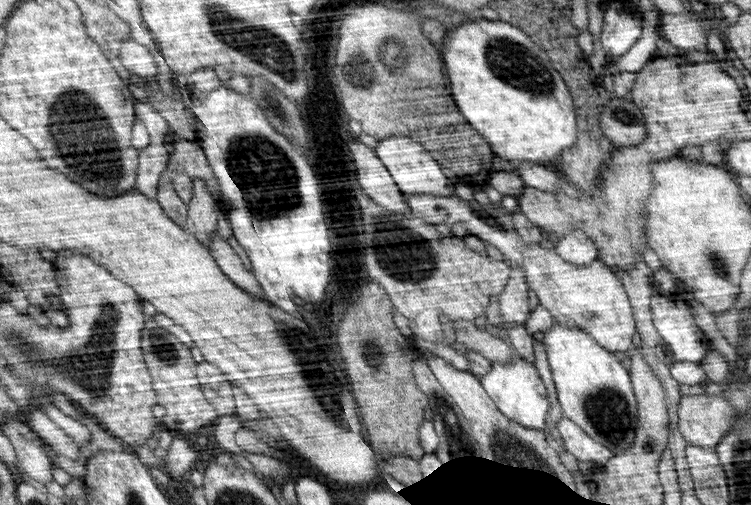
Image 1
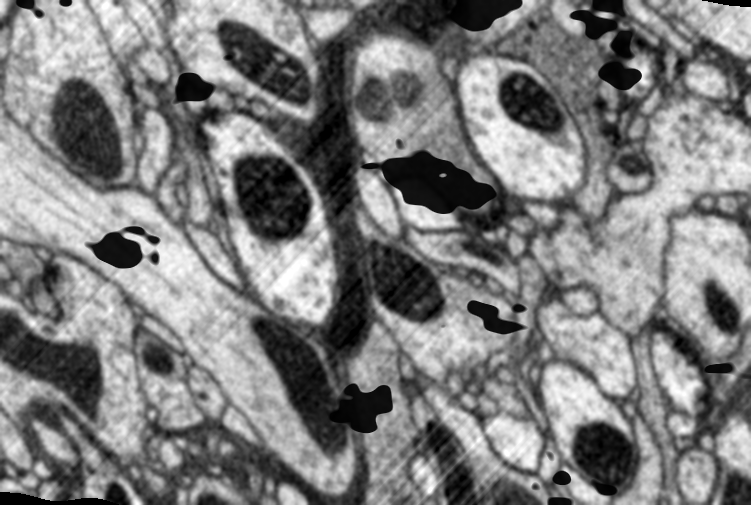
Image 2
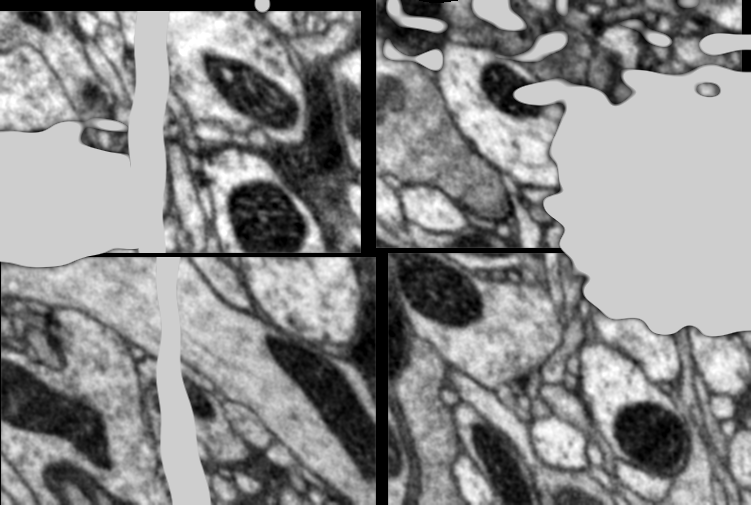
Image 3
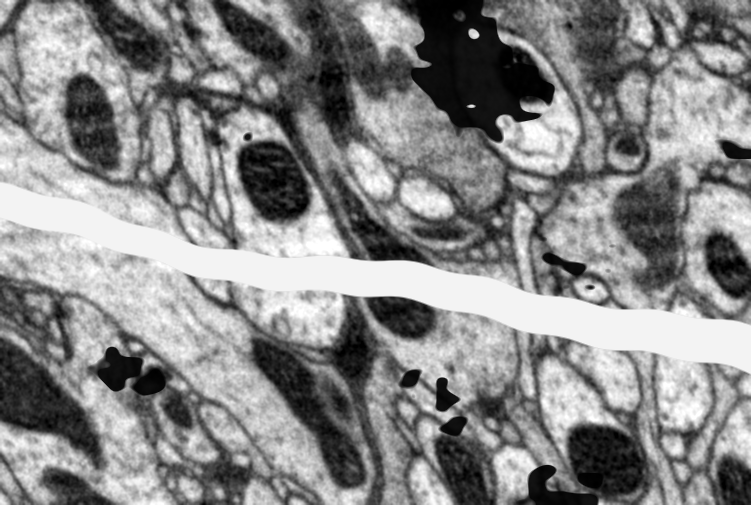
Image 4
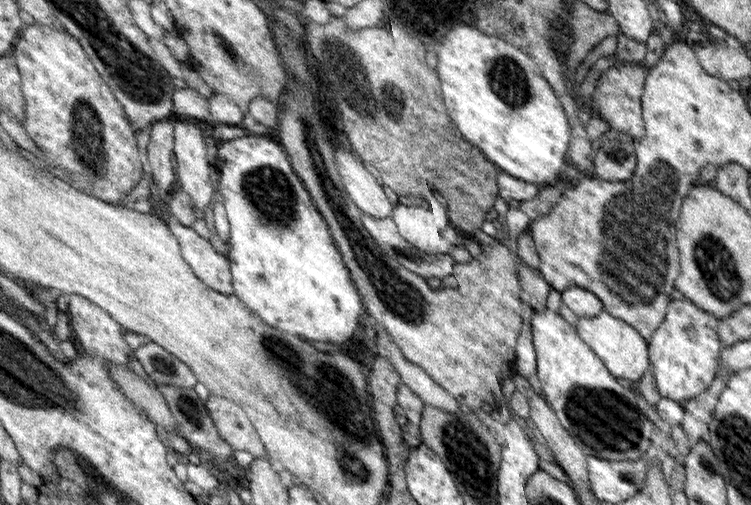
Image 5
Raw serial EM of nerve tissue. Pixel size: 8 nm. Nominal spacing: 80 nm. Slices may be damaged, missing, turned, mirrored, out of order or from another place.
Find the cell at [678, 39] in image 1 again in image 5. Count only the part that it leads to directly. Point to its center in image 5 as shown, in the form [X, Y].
[728, 63]

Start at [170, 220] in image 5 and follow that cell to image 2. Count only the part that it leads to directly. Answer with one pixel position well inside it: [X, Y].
[214, 256]

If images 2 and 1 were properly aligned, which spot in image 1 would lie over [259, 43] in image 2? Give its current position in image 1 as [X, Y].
[239, 16]

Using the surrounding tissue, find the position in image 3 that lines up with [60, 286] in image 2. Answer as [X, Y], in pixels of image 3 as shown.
[61, 335]

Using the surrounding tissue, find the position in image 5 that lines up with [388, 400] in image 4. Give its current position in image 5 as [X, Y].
[395, 395]

